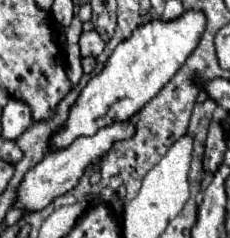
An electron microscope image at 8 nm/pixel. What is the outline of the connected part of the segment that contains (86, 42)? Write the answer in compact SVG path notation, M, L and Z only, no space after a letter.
M96 31L82 33L82 37L80 37L80 53L82 53L82 57L88 57L88 55L98 57L102 53L104 45L106 43L100 39L100 35Z

